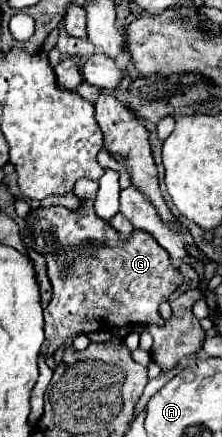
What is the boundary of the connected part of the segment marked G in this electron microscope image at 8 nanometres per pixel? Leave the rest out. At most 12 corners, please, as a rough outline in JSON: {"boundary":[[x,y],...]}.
{"boundary":[[37,207],[23,241],[47,261],[47,355],[77,333],[165,323],[183,283],[165,249],[97,217]]}

